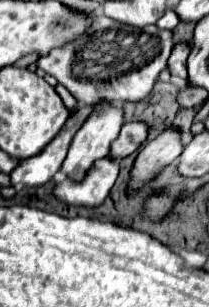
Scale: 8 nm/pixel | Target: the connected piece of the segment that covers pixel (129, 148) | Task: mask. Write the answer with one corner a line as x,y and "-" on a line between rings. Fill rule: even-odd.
143,121
125,123
119,137
113,141
113,151
109,155
113,155
113,159
123,159
135,153
145,139
147,139
147,123

